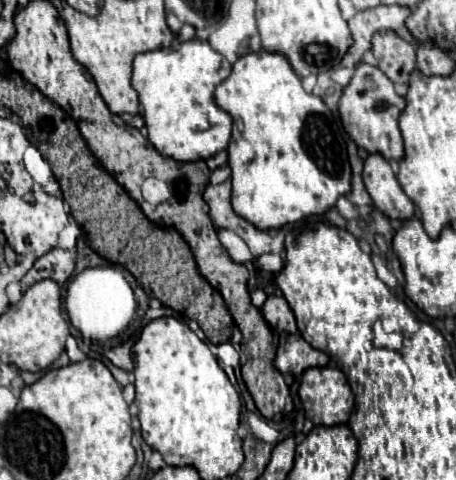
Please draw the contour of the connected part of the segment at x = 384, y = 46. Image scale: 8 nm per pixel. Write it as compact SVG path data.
M394 32L374 34L372 40L378 68L396 84L408 86L412 72L416 70L416 48L414 44L398 38Z

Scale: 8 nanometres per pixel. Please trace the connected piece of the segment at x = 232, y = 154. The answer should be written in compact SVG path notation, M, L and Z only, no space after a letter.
M262 48L240 56L232 64L230 76L216 86L214 100L234 120L228 144L228 166L232 170L232 208L236 214L248 218L260 230L280 228L304 216L326 212L340 196L350 192L346 146L334 138L332 114L318 96L304 92L300 76L296 76L284 54Z

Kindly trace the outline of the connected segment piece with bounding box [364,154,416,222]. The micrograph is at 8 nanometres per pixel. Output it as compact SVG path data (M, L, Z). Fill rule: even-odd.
M370 154L364 162L364 184L374 206L390 220L406 222L416 214L412 200L400 188L388 160L380 154Z

